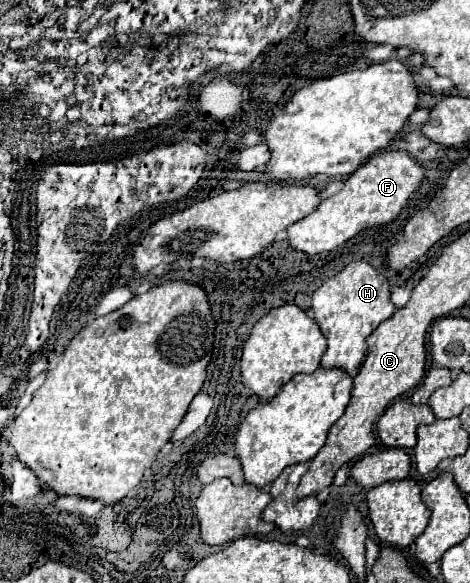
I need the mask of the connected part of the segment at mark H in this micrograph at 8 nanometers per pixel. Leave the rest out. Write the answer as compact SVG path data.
M354 261L314 291L312 311L322 335L328 341L328 349L322 357L320 367L342 367L350 377L356 377L366 355L366 337L382 321L392 317L396 307L390 303L388 279L378 273L370 263Z

